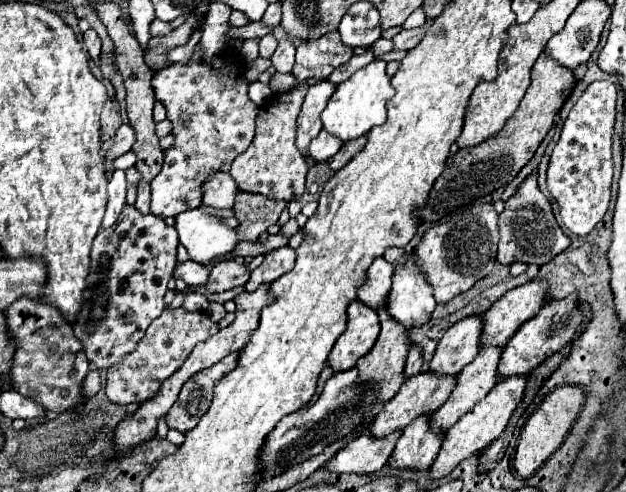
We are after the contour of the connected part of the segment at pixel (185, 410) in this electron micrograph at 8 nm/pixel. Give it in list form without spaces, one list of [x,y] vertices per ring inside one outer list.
[[[232,353],[220,359],[216,365],[200,371],[188,383],[184,383],[176,403],[166,415],[166,423],[170,429],[188,433],[198,425],[200,417],[210,409],[212,389],[216,381],[220,381],[228,371],[232,371],[232,367],[236,367],[236,359],[238,359],[238,353]]]

